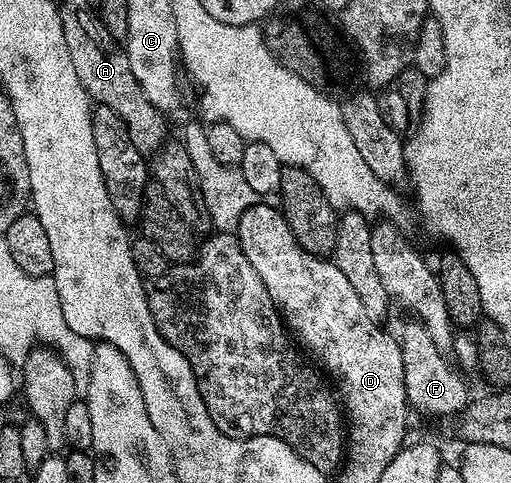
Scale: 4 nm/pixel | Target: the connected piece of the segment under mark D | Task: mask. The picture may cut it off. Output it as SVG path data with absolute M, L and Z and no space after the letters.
M260 201L245 209L237 228L239 244L244 257L257 269L269 297L275 302L281 318L292 332L299 334L299 339L311 350L311 355L331 374L330 382L339 386L338 398L345 412L346 422L354 431L409 431L409 404L405 393L405 369L401 365L399 340L394 334L383 328L376 320L365 313L353 285L349 285L345 273L337 269L330 258L310 255L293 237L285 221L282 210L270 207L270 202Z

